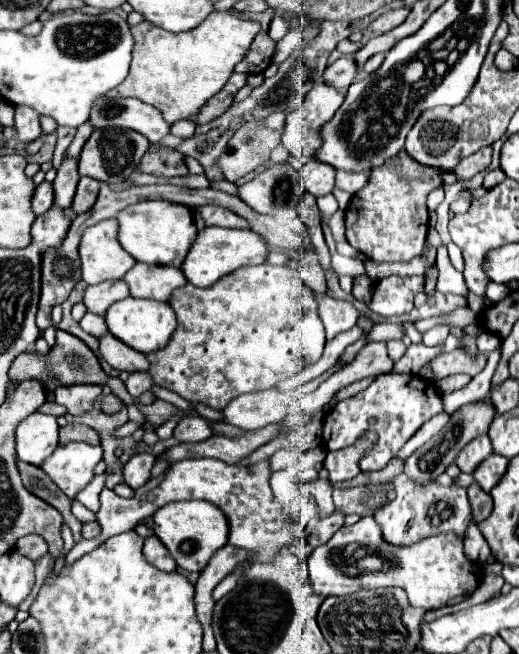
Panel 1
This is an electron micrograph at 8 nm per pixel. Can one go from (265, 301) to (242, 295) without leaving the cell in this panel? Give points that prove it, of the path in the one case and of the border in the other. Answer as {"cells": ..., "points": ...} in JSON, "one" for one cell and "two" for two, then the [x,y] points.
{"cells":"one","points":[[254,302]]}

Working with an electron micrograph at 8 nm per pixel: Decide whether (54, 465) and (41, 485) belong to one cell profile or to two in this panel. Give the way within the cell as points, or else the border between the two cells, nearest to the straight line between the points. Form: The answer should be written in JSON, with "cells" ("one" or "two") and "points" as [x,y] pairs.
{"cells":"two","points":[[40,466],[41,470],[45,472],[45,474],[49,476],[49,478],[53,480],[53,482],[57,484],[57,486],[70,499],[72,499]]}

